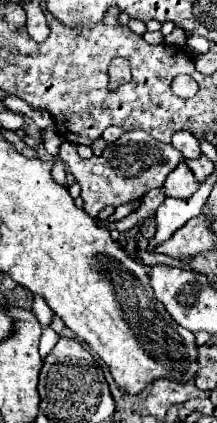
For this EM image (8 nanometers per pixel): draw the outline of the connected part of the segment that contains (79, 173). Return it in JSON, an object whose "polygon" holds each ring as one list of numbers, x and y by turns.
{"polygon":[[142,130,124,132,118,142,106,146,102,156,92,156,84,160,78,156,76,146,68,142,62,142,58,156,70,168,76,182,82,186,84,210,94,218,106,206,116,208,120,204,128,204,146,196,154,188,160,188,162,180,166,180,166,176,180,164,180,160,184,160,174,146,160,144]]}

